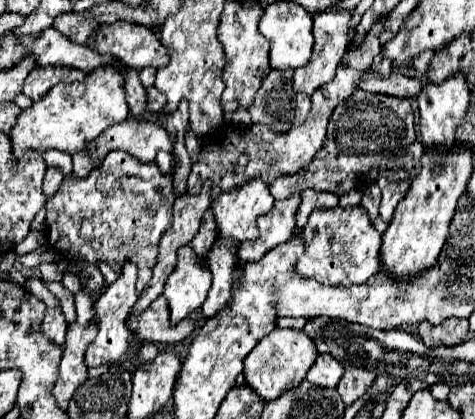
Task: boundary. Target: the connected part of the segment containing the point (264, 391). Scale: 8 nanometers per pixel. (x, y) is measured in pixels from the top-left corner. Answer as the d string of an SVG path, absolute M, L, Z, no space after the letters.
M274 328L266 338L262 338L262 342L258 342L258 346L244 358L244 378L246 384L256 390L256 394L264 400L276 400L280 394L284 394L286 390L298 386L310 366L314 364L318 352L314 348L314 342L302 332L302 330L280 330Z

